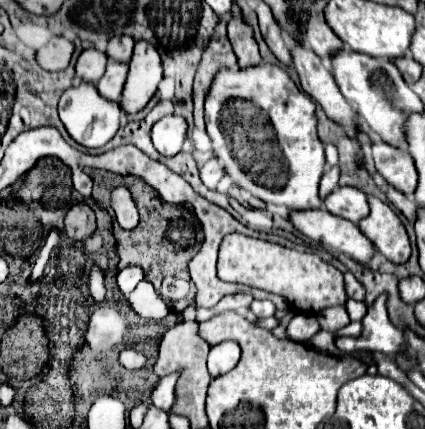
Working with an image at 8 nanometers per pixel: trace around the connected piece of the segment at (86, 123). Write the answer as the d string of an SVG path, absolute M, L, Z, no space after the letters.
M80 84L76 88L68 88L58 104L58 114L68 130L68 134L84 148L100 148L104 146L118 130L118 118L120 118L120 106L118 102L104 100L92 84Z

